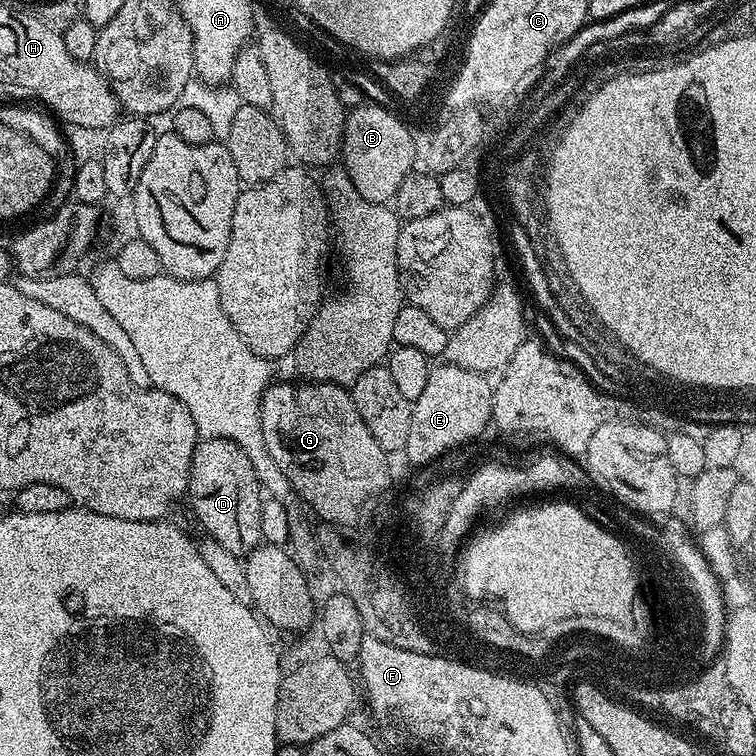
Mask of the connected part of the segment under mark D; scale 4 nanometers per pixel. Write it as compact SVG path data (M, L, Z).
M213 436L197 443L189 464L186 500L197 516L199 527L208 531L207 535L219 546L239 558L247 557L262 543L258 526L262 481L254 474L255 466L233 440Z

